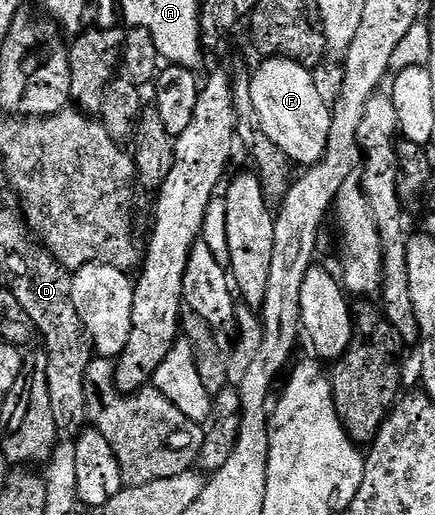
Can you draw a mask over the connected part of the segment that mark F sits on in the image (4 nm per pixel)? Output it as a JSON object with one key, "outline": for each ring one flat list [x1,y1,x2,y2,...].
{"outline":[[273,56,262,61,259,69,251,72,251,89,253,102,257,106,257,115,265,125,265,134,273,138,273,142,286,154,292,165,310,166,316,164,325,154,325,146,329,142,329,126,332,109,323,101,319,88,315,85,312,69,301,66,297,62,287,60,284,56]]}

